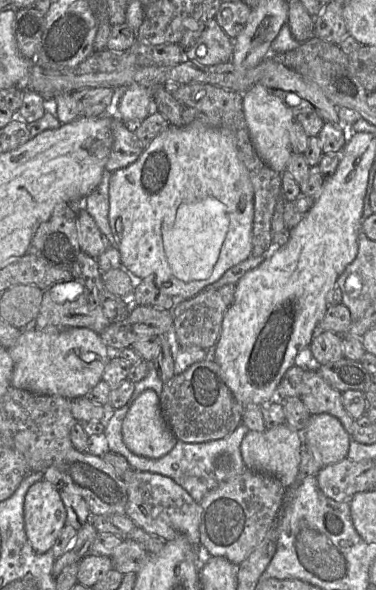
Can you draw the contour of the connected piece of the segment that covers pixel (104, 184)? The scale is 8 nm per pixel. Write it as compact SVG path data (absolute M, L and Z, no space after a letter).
M104 170L99 185L85 199L83 208L94 219L100 231L107 237L110 244L115 240L109 224L109 185L113 172Z

